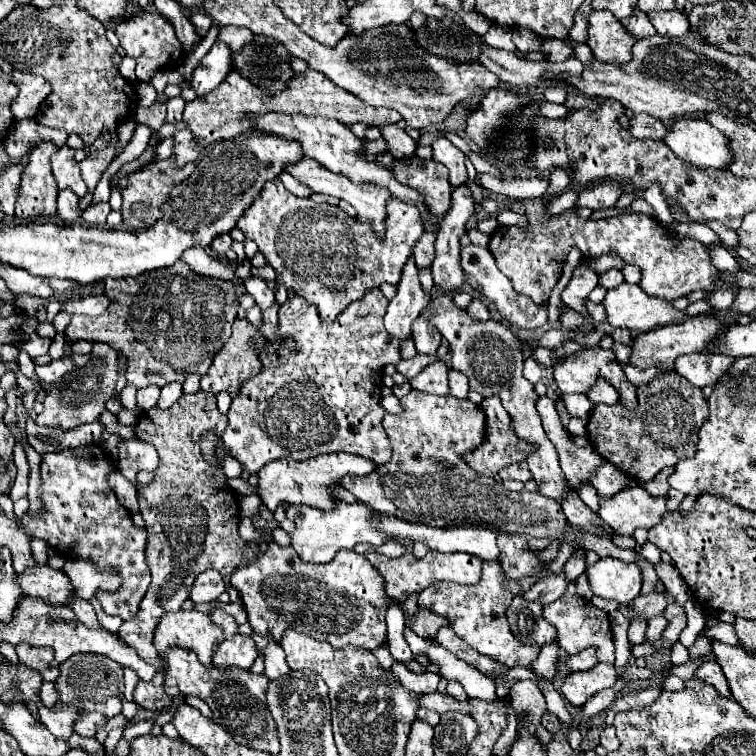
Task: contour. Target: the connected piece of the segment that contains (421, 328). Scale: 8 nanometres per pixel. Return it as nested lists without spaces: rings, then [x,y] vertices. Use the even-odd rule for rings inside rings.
[[[419,315],[413,321],[413,343],[417,353],[435,355],[437,347],[441,345],[441,337],[443,335],[439,333],[439,329],[425,315]]]

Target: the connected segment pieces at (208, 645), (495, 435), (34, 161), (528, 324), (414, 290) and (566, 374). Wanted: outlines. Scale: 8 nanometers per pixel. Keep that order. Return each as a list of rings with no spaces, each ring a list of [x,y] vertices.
[[[175,611],[165,613],[155,627],[155,649],[163,653],[167,647],[193,649],[199,655],[199,661],[211,665],[211,653],[223,641],[223,629],[211,621],[209,615],[201,611]]]
[[[485,397],[485,401],[481,403],[481,409],[485,411],[485,417],[487,417],[487,425],[485,425],[485,439],[483,443],[475,449],[475,451],[469,451],[463,455],[463,461],[467,461],[467,465],[477,471],[479,475],[483,477],[495,477],[499,473],[501,467],[507,467],[507,465],[513,465],[513,463],[521,463],[525,461],[533,451],[535,451],[535,445],[531,445],[529,441],[521,439],[513,425],[511,425],[511,417],[509,413],[503,409],[499,397]]]
[[[43,141],[29,155],[29,163],[21,175],[21,193],[15,203],[15,217],[31,219],[37,215],[55,215],[57,189],[49,165],[49,157],[55,149],[57,145],[51,141]]]
[[[467,245],[467,247],[461,247],[463,253],[461,253],[461,267],[465,271],[465,275],[471,275],[475,277],[475,281],[481,285],[485,297],[497,307],[497,311],[515,327],[519,329],[537,329],[541,325],[545,325],[548,321],[547,309],[543,305],[537,305],[533,303],[529,297],[517,293],[511,283],[507,281],[507,277],[503,273],[499,273],[499,269],[495,269],[495,259],[491,257],[489,249],[483,249],[483,247],[477,247],[477,245]]]
[[[409,259],[403,269],[403,277],[397,285],[397,295],[395,299],[389,301],[389,309],[385,317],[387,333],[399,339],[399,343],[411,339],[411,321],[421,313],[427,301],[429,295],[421,289],[415,263]]]
[[[599,345],[589,347],[589,349],[579,349],[573,355],[567,355],[563,361],[553,365],[553,379],[555,379],[557,387],[561,389],[561,393],[587,393],[587,389],[595,383],[595,379],[599,375],[605,377],[611,385],[615,385],[621,391],[623,405],[627,405],[629,409],[635,407],[635,385],[629,383],[621,365],[615,361],[615,355],[611,349],[601,349]]]

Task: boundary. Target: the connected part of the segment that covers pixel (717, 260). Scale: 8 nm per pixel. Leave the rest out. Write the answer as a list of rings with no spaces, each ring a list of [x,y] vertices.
[[[705,245],[705,247],[709,249],[709,257],[713,259],[713,265],[719,271],[739,271],[739,265],[737,265],[735,257],[727,249],[721,249],[717,245]]]

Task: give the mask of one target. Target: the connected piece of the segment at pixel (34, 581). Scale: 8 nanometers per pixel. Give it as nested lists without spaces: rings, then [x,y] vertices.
[[[47,565],[27,569],[19,579],[23,593],[31,597],[41,597],[51,605],[69,605],[71,597],[77,595],[71,579],[63,571],[55,571]]]

